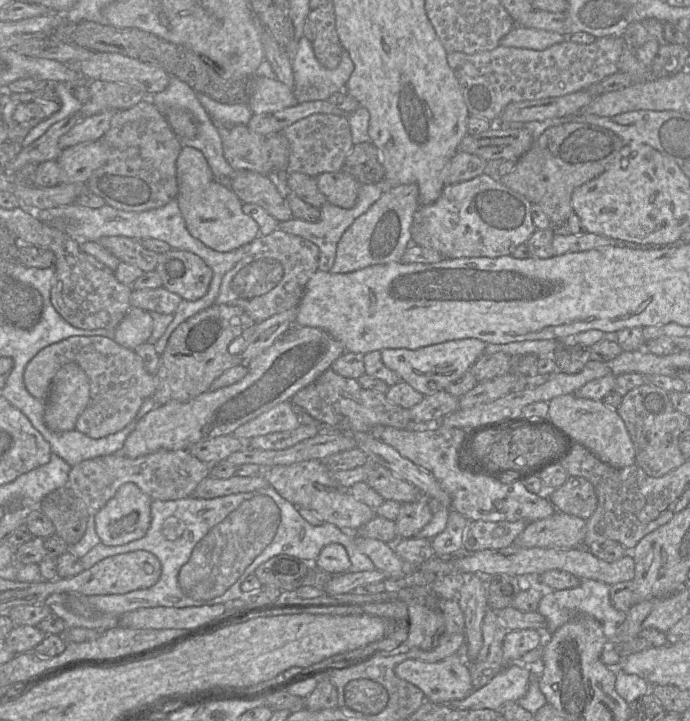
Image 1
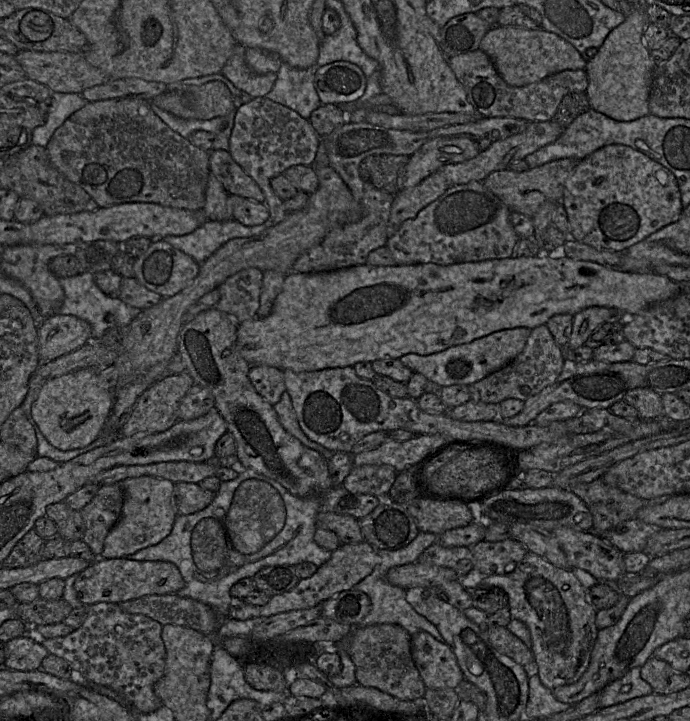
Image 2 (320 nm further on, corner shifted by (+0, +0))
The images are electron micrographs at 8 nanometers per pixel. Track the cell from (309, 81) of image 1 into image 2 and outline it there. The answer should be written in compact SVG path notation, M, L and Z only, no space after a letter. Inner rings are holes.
M341 11L340 27L332 35L326 35L319 42L317 69L336 61L347 61L358 66L368 78L378 70L378 62L369 57L357 43L357 32L346 13Z

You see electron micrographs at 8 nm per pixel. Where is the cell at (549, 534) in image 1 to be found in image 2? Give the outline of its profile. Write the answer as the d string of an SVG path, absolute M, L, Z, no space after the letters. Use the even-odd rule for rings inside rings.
M514 540L480 541L471 548L474 574L477 577L510 573L528 553L526 547Z

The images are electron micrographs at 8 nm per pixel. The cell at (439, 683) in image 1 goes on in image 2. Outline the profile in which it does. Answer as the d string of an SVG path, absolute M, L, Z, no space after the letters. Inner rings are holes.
M420 631L411 635L410 651L426 689L456 689L465 679L451 648L445 642L437 641L431 634Z

